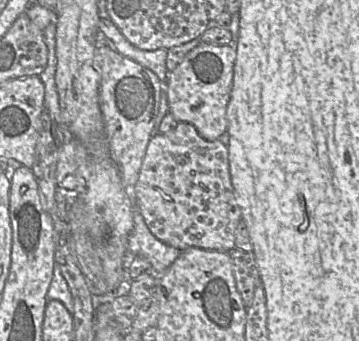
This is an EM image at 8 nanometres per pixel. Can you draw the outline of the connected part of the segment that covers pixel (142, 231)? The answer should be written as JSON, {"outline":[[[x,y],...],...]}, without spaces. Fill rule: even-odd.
{"outline":[[[136,209],[133,221],[134,228],[127,239],[130,255],[144,258],[151,264],[155,273],[162,274],[179,257],[181,251],[158,240]]]}

